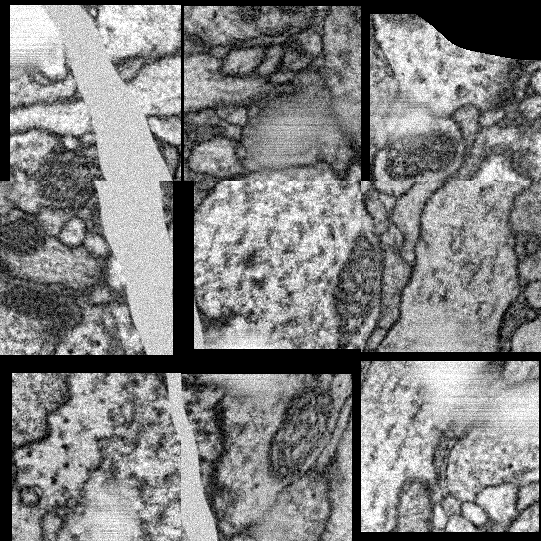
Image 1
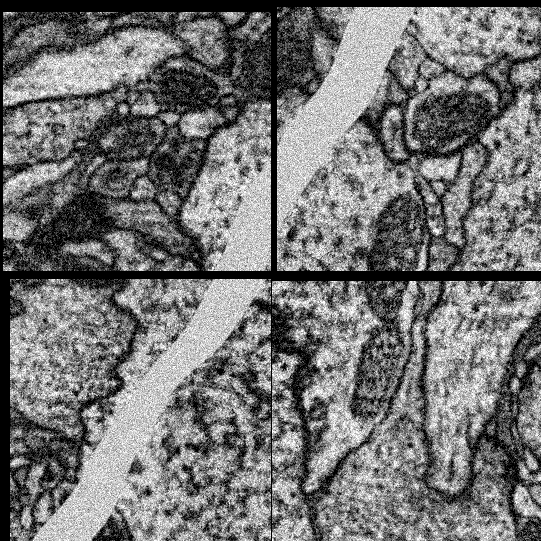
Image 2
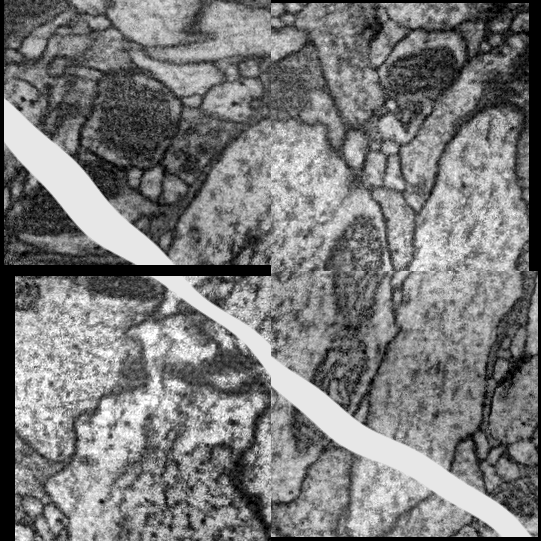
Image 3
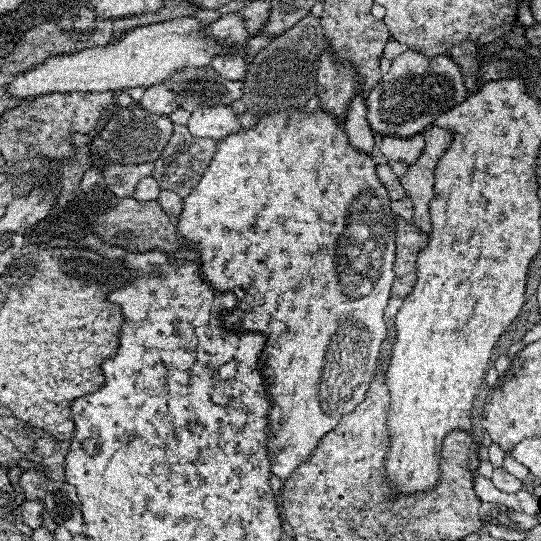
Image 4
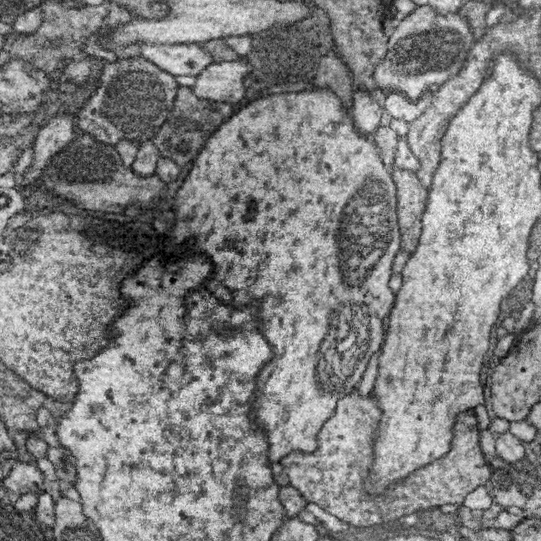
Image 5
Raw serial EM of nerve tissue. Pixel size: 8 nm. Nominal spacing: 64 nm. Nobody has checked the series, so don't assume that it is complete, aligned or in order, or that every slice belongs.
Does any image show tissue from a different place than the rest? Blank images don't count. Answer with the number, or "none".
none

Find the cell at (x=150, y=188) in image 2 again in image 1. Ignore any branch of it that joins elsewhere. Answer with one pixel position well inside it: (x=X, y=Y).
(x=74, y=233)

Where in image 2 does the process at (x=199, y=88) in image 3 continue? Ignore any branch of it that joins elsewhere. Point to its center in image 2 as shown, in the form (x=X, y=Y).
(x=145, y=107)

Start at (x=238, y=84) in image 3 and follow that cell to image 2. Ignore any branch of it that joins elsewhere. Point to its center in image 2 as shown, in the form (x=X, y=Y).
(x=197, y=125)

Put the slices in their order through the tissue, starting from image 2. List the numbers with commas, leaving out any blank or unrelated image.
2, 4, 1, 5, 3

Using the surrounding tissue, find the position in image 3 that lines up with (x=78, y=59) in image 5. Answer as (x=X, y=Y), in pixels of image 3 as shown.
(x=82, y=81)

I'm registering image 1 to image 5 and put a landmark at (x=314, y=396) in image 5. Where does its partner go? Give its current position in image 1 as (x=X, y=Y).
(x=260, y=488)

